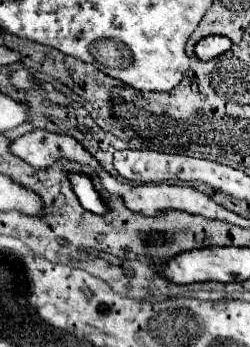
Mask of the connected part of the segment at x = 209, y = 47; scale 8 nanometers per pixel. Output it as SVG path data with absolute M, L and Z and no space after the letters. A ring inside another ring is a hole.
M208 35L202 41L198 41L196 57L200 61L210 61L210 59L226 53L230 49L230 45L232 45L232 41L224 35Z

